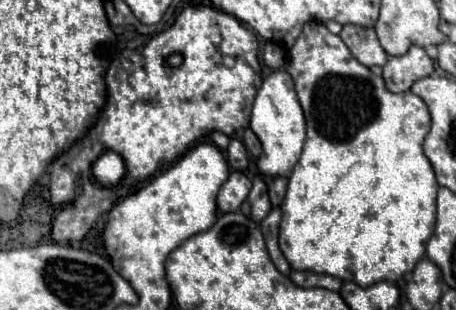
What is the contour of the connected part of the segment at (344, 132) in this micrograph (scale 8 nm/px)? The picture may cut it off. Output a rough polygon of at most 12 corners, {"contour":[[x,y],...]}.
{"contour":[[322,23],[288,51],[308,137],[292,269],[368,287],[424,257],[430,113]]}

